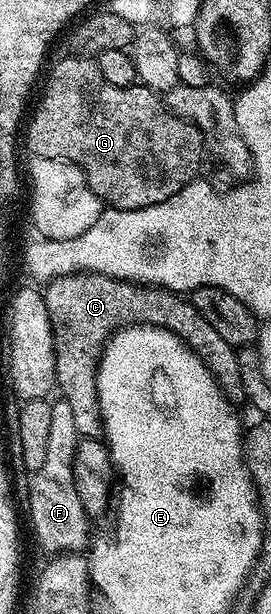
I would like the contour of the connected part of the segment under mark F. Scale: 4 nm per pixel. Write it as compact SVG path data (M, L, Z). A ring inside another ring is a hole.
M58 398L51 403L51 427L48 429L44 465L31 475L28 494L28 512L37 542L48 554L80 552L90 542L90 517L82 506L75 489L74 463L78 448L76 412L69 399ZM90 536L90 537L89 537Z

